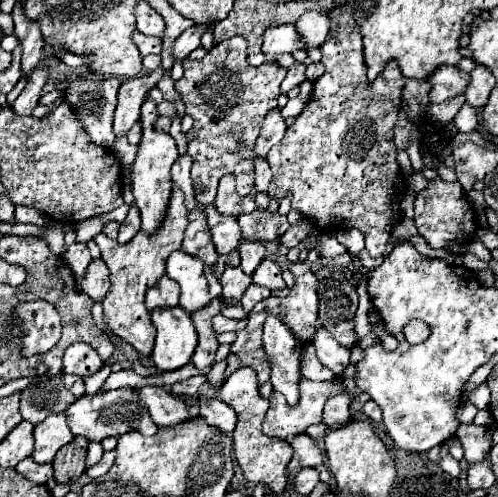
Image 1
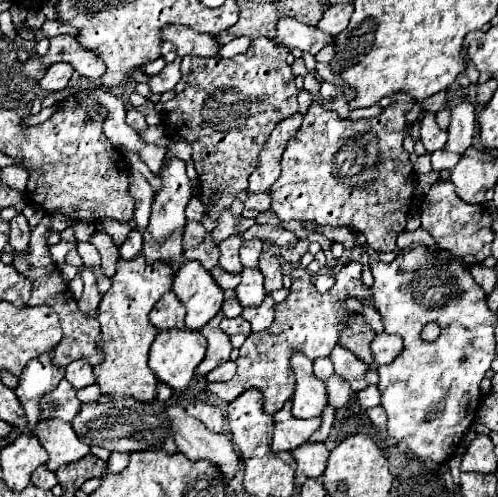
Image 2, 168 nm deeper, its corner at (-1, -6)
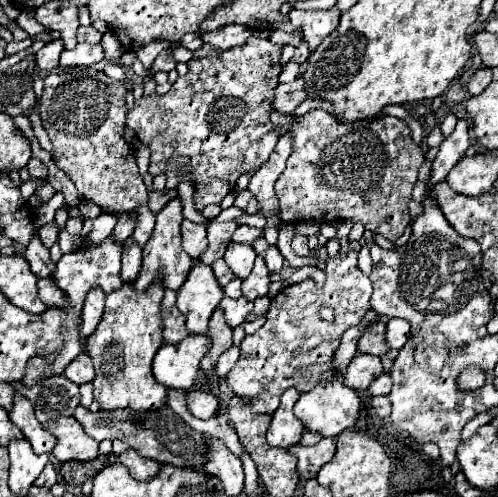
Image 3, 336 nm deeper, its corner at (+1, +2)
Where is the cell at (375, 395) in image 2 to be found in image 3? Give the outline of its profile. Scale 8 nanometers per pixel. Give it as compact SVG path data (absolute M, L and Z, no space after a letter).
M382 374L382 376L378 376L378 378L368 386L368 392L370 392L372 396L386 396L386 394L390 392L390 388L392 388L390 376L388 376L388 374Z

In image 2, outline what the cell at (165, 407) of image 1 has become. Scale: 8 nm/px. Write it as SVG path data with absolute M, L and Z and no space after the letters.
M166 406L164 410L172 420L178 452L186 454L186 458L190 460L212 462L220 470L224 480L234 478L240 456L234 452L230 436L206 430L202 422L188 416L180 406Z

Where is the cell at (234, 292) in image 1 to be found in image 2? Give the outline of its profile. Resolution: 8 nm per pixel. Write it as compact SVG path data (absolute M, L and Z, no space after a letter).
M244 268L242 270L242 282L236 288L238 300L240 304L246 306L258 306L262 304L262 300L266 298L266 290L264 290L264 276L258 268Z

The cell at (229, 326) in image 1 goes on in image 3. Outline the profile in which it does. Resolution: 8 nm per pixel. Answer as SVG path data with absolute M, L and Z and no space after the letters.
M242 296L242 298L236 298L236 300L232 300L232 298L222 298L218 306L224 310L224 314L226 314L226 324L228 324L230 328L236 328L236 326L240 326L242 322L246 322L246 316L252 312L252 302L246 300L244 296Z

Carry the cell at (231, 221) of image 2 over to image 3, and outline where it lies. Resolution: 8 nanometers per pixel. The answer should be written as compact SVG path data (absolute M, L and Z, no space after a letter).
M230 220L230 222L212 222L208 226L208 236L206 236L208 238L208 248L200 256L200 262L212 264L214 260L222 258L236 228L238 228L236 220Z

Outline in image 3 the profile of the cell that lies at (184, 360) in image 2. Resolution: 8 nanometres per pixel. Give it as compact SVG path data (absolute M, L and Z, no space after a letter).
M188 334L180 344L162 344L152 362L156 380L166 388L192 388L200 360L206 356L210 344L206 334Z

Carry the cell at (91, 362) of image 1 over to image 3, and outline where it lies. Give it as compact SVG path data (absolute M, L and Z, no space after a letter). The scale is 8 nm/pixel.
M80 354L76 356L64 370L64 376L74 382L74 384L84 384L84 382L90 382L94 380L94 368L92 368L92 360L88 354Z

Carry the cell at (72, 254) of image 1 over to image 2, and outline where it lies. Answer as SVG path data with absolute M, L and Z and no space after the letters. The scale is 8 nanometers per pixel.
M82 268L82 280L84 280L84 292L82 292L82 298L78 300L78 308L86 316L96 316L98 314L98 304L100 304L102 296L98 292L94 272L90 268Z

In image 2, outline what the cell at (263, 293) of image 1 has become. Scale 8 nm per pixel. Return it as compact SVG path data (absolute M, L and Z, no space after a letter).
M266 296L264 304L260 304L256 308L244 308L242 318L252 324L254 332L266 330L272 324L272 320L274 320L274 300L270 296Z

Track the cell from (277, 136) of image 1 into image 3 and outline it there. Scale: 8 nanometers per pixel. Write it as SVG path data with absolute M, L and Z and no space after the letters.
M286 132L280 136L272 156L266 160L266 164L250 178L248 190L258 198L260 202L260 210L264 210L266 214L266 228L264 228L264 238L268 244L276 244L278 240L278 230L276 226L282 222L278 216L278 200L274 194L274 182L278 180L278 176L282 174L282 170L286 168L286 160L292 152L292 134Z

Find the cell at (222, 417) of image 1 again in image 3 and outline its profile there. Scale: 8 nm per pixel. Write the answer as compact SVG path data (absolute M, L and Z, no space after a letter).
M188 392L186 400L188 400L190 414L200 420L208 420L218 410L218 398L208 392Z

